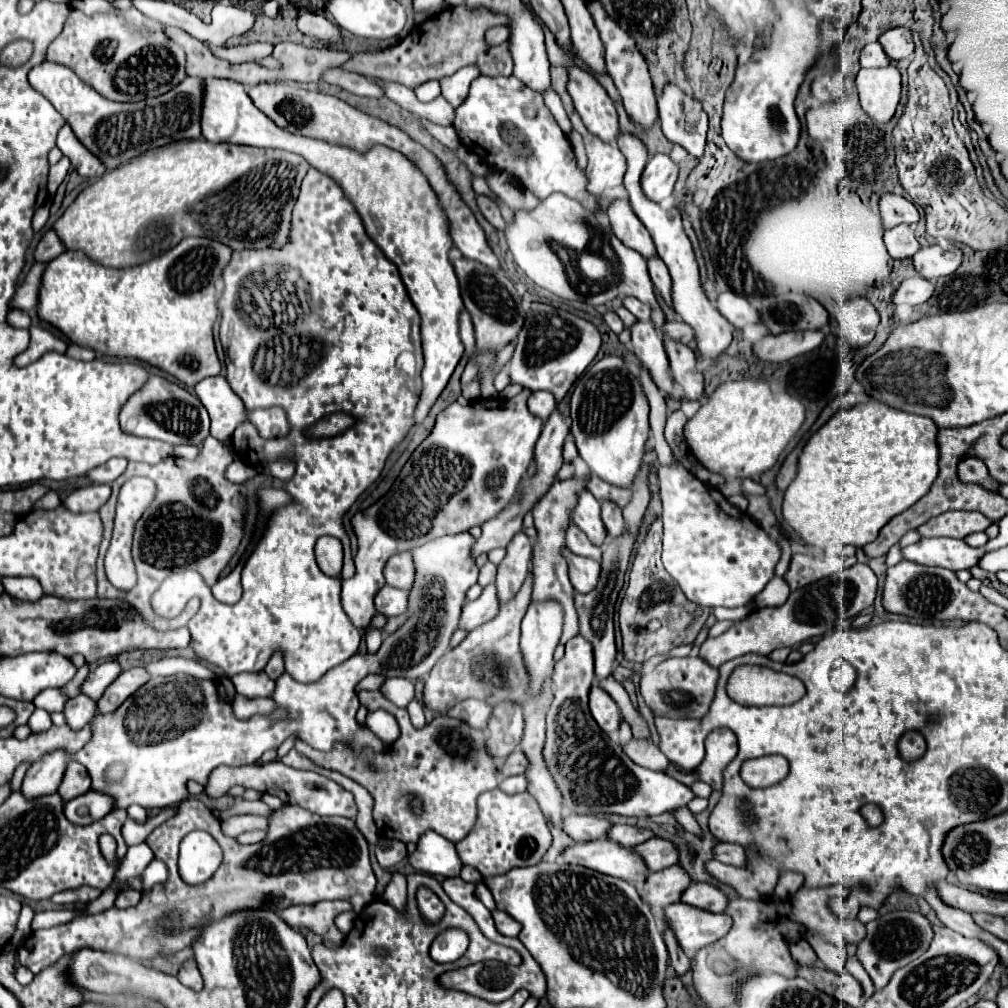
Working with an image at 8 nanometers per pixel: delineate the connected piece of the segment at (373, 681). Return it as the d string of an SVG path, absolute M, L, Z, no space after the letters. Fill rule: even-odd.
M368 674L360 684L358 684L358 692L364 690L380 690L380 686L386 682L386 676L382 674Z

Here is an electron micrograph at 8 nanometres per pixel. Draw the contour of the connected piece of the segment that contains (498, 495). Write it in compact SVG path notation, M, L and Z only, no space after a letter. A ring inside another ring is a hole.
M524 388L512 400L490 398L472 402L468 406L460 406L458 402L454 402L444 408L436 418L432 434L414 450L410 460L404 464L400 476L396 478L394 486L376 504L358 512L352 518L352 526L358 536L358 554L354 558L356 574L348 580L342 580L342 606L354 626L366 628L370 620L378 614L374 598L378 590L386 584L382 570L390 556L394 556L396 552L412 550L446 534L460 534L470 530L472 526L482 526L502 508L506 508L534 458L534 446L544 426L544 422L530 414L530 410L526 408L528 396L530 390Z

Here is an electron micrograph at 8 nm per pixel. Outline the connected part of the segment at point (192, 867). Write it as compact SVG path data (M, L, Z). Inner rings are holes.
M193 831L182 839L178 866L180 876L186 884L206 882L208 878L212 878L212 874L218 870L220 864L222 864L222 848L212 836Z

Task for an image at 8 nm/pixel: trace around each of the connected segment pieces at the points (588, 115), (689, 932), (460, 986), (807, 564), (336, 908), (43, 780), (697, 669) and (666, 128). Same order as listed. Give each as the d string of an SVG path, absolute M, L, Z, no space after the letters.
M570 68L568 92L588 132L598 136L602 142L614 144L620 134L618 114L614 102L596 82L596 78L580 68Z
M674 902L666 906L664 914L680 946L686 952L694 952L702 946L714 944L716 940L724 938L732 926L732 918L726 912L710 914L706 910L686 906L684 902Z
M516 938L516 942L518 942L516 952L522 956L520 966L508 966L508 964L500 964L500 962L480 962L480 964L472 964L472 966L466 966L466 968L444 972L438 978L438 984L448 988L448 990L460 990L460 992L478 996L478 998L488 1000L488 1002L502 1002L502 1000L510 998L520 988L526 988L532 996L542 998L546 994L546 978L544 978L544 974L542 974L542 970L538 966L538 962L524 948L524 944L518 938Z
M794 554L790 570L786 572L784 580L790 584L792 590L808 586L820 578L832 576L848 566L852 566L854 558L830 558L830 556L808 556L808 554Z
M346 900L318 902L312 906L290 906L282 910L282 918L294 928L306 926L320 934L324 940L332 940L336 944L344 942L344 934L334 926L334 918L346 910L352 910L352 904Z
M56 750L54 754L42 756L38 762L34 762L22 782L22 792L28 798L52 794L58 790L58 782L64 778L64 770L68 762L72 760L66 750Z
M700 656L686 658L668 658L650 674L644 674L640 680L640 692L644 702L656 716L672 716L672 718L704 718L714 700L718 682L718 670L710 666Z
M666 84L664 94L658 98L658 108L664 136L672 144L682 146L694 158L702 158L708 116L700 102L688 98L676 84Z

